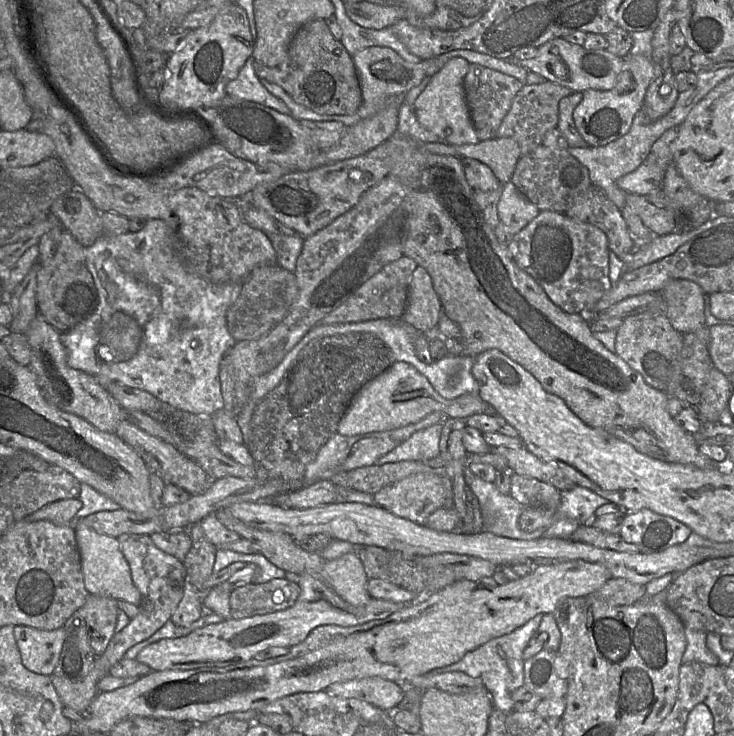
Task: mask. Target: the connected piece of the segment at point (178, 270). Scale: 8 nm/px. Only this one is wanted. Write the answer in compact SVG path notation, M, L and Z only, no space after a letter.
M147 219L143 229L138 232L128 231L116 236L102 235L92 246L85 250L86 265L91 273L99 296L99 304L94 313L72 330L60 334L61 341L67 350L67 363L75 369L94 377L104 376L112 382L118 382L133 388L144 390L161 402L166 402L178 409L194 414L212 415L224 407L220 383L220 364L223 357L237 342L230 334L226 313L241 293L243 282L213 283L197 274L190 273L182 264L176 252L176 234L162 219Z

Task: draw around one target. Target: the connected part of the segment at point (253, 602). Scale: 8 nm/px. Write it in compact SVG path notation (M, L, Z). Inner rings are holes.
M273 578L264 583L249 583L230 594L232 619L265 615L293 606L300 586L286 578Z

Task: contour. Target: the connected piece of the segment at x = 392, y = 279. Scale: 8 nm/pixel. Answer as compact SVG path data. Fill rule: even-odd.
M405 255L386 264L364 282L338 308L327 314L319 324L333 325L377 318L401 319L406 308L411 276L417 266L417 263L412 258Z

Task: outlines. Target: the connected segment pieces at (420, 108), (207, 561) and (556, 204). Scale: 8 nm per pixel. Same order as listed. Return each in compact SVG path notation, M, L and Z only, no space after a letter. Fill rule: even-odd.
M462 57L450 59L432 76L431 81L414 103L414 110L419 123L437 135L443 143L465 145L480 141L464 96L464 78L468 73L469 65L470 63Z
M200 522L191 525L188 531L192 539L192 545L184 557L183 563L188 581L203 592L204 582L213 573L218 548L207 539Z
M556 127L550 130L542 143L526 155L521 155L511 180L519 192L540 210L565 213L569 197L585 191L592 185L588 168L568 152L568 144Z

